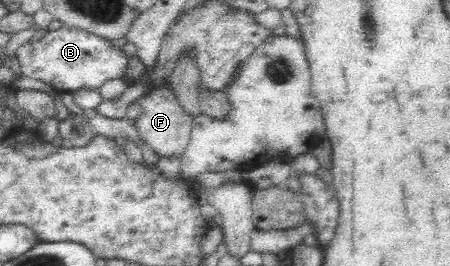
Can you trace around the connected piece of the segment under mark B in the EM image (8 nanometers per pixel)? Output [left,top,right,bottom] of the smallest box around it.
[16,25,129,92]

